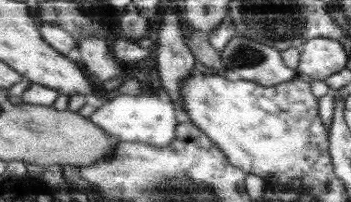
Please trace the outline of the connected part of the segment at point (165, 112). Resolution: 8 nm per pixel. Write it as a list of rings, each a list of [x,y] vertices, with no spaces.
[[[121,94],[107,102],[101,103],[99,108],[88,117],[104,133],[116,137],[121,141],[140,142],[156,147],[164,147],[175,138],[175,128],[179,123],[173,103],[166,103],[155,95]]]

